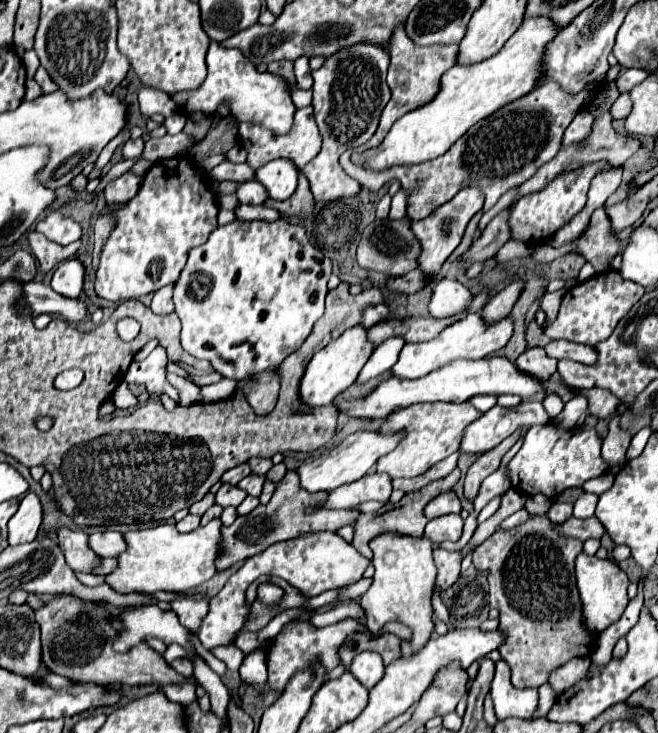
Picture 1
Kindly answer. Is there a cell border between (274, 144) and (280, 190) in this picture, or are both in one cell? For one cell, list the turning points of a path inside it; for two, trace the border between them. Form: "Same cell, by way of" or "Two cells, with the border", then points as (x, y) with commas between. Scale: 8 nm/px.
Two cells, with the border (255, 170), (258, 170), (270, 161), (274, 161), (274, 159), (284, 158), (292, 161), (296, 169), (300, 171)

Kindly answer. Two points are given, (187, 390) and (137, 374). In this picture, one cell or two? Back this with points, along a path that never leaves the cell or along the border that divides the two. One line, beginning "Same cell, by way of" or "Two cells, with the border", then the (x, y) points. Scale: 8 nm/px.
Two cells, with the border (167, 372), (167, 381), (170, 383), (170, 385), (173, 385), (179, 391), (180, 405)

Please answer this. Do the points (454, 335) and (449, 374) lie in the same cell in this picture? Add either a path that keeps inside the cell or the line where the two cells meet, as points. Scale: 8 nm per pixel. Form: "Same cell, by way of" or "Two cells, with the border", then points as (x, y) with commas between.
Two cells, with the border (389, 375), (414, 380), (425, 377), (432, 373), (433, 370), (439, 369), (456, 359), (478, 360), (498, 355)

